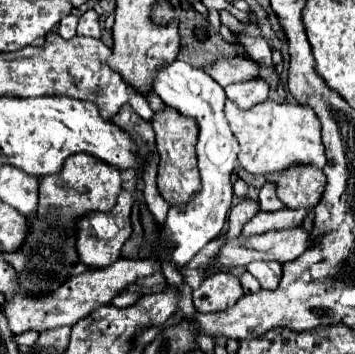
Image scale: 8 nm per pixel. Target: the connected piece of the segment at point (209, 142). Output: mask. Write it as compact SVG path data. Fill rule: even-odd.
M172 62L170 66L158 70L158 78L154 80L154 92L162 98L162 102L174 110L178 110L182 116L190 116L198 124L198 170L202 176L202 190L198 192L198 198L192 198L184 210L170 208L164 230L166 238L170 240L172 260L176 268L182 268L206 246L210 240L220 236L228 210L232 208L232 180L230 174L236 164L238 156L238 140L232 134L226 118L224 118L224 90L202 70L192 68L186 62Z

